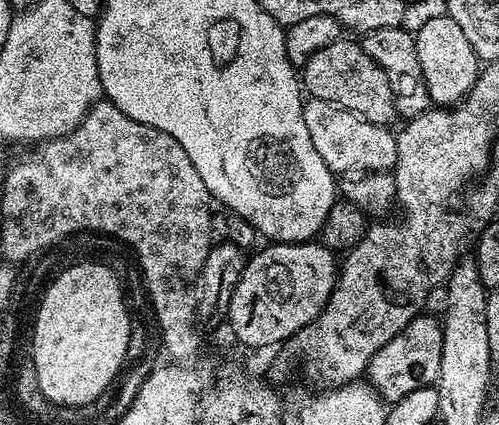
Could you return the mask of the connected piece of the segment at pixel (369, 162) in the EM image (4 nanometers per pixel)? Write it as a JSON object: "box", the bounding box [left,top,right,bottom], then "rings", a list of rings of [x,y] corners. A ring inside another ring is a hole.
{"box":[303,97,397,176],"rings":[[[308,97],[304,101],[303,115],[309,136],[313,139],[313,148],[317,148],[321,160],[325,162],[332,174],[342,176],[345,174],[366,174],[369,170],[394,171],[397,164],[397,140],[395,139],[396,131],[391,126],[373,124],[362,118],[360,114],[349,112],[329,100],[317,100],[313,97]]]}

